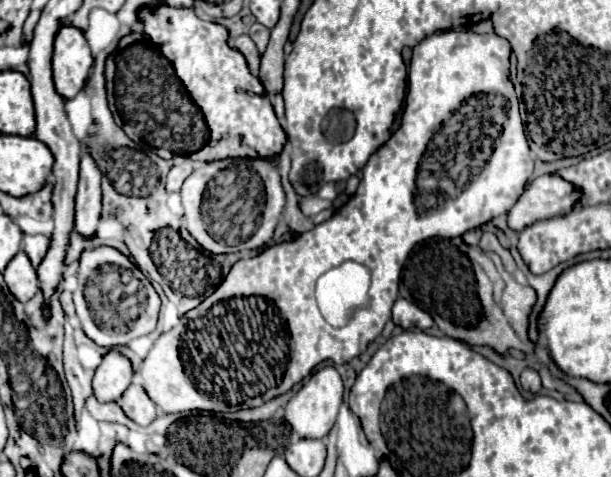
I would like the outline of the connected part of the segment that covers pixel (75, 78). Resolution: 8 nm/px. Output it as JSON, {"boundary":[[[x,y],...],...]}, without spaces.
{"boundary":[[[62,26],[56,34],[52,58],[54,84],[58,94],[66,100],[72,100],[84,88],[92,64],[94,58],[82,30],[74,26]]]}

